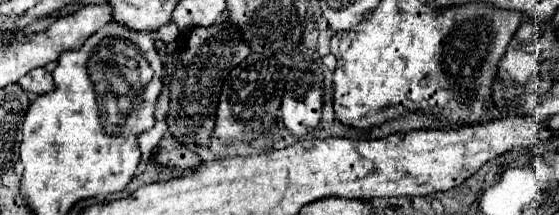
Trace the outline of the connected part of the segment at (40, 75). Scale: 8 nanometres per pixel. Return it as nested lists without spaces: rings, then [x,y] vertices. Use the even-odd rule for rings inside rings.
[[[43,67],[39,69],[33,69],[31,73],[27,73],[25,77],[19,79],[19,85],[33,97],[37,95],[43,95],[43,93],[49,93],[49,89],[55,89],[55,83],[53,83],[53,77],[49,71],[45,71]]]

